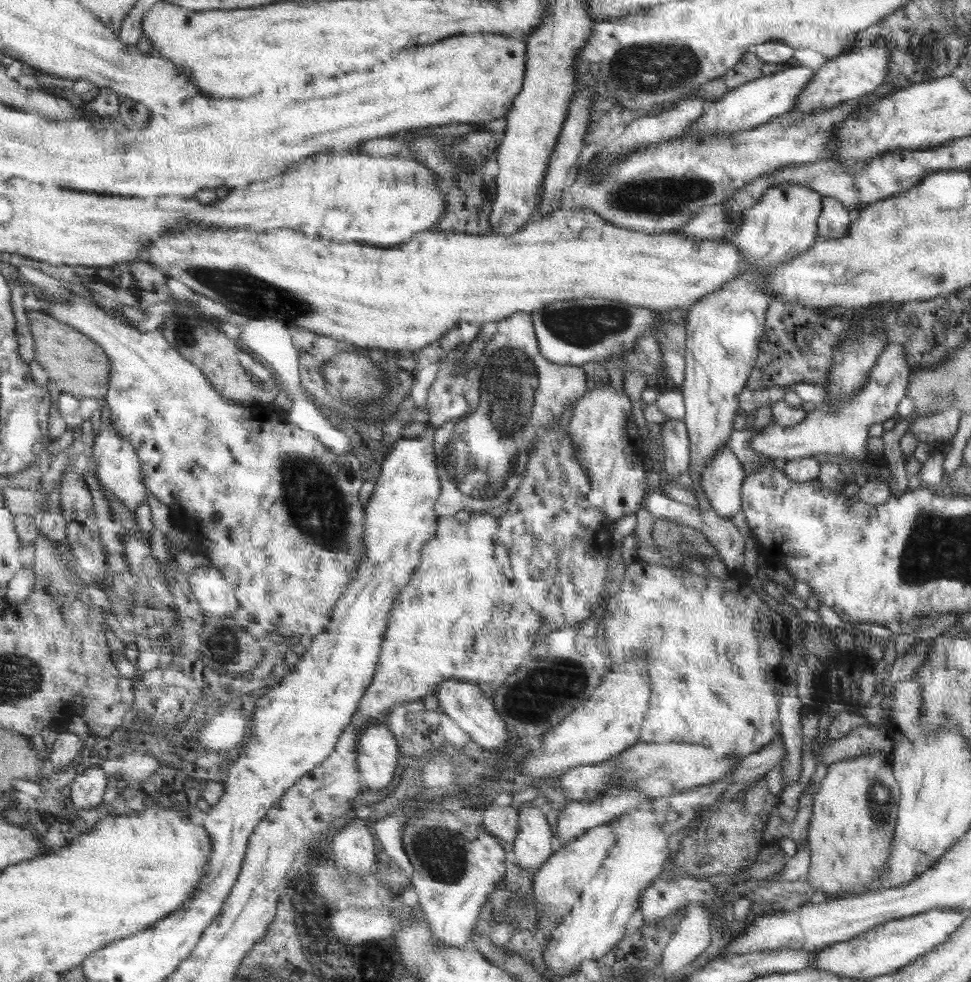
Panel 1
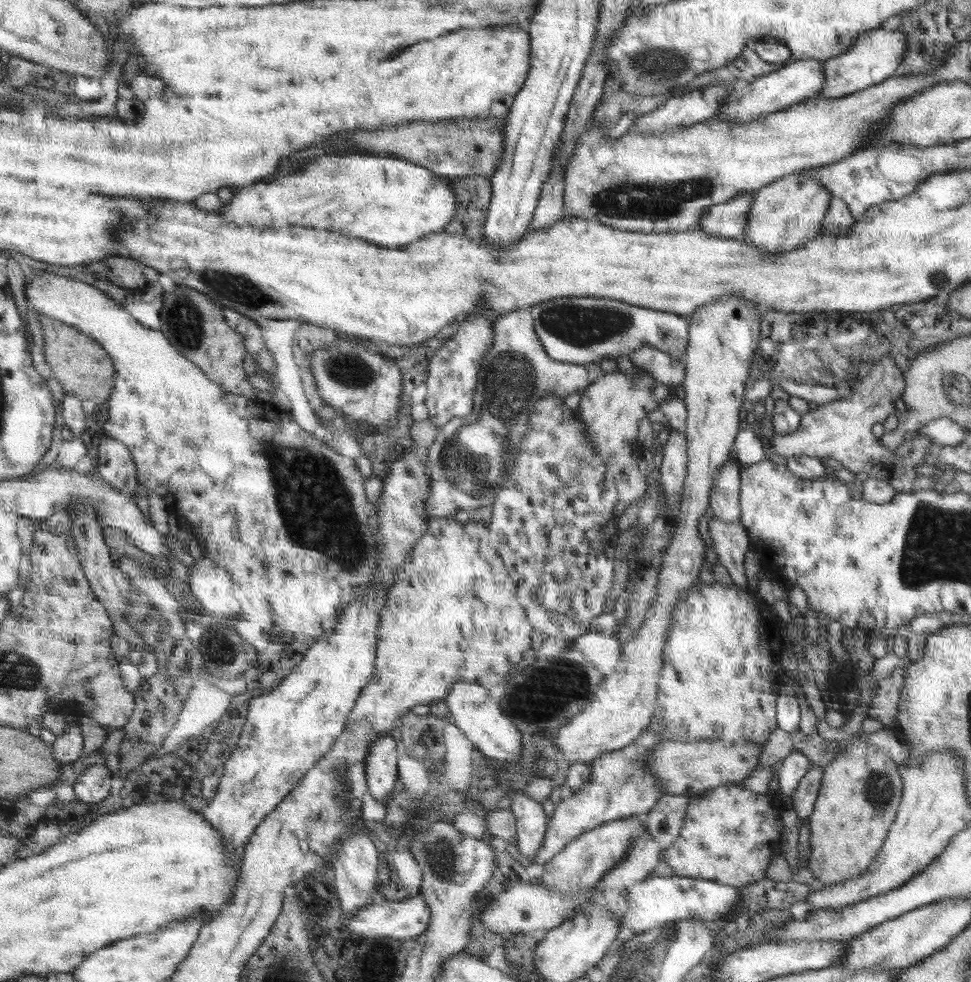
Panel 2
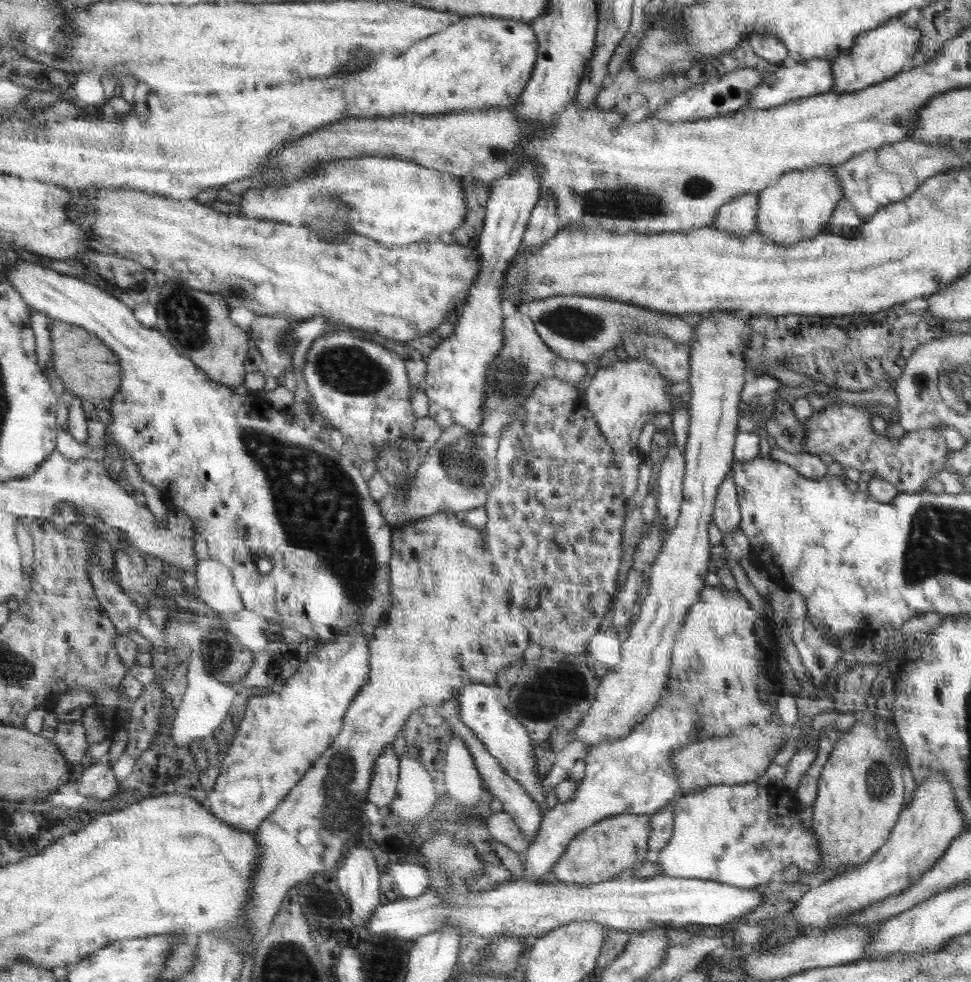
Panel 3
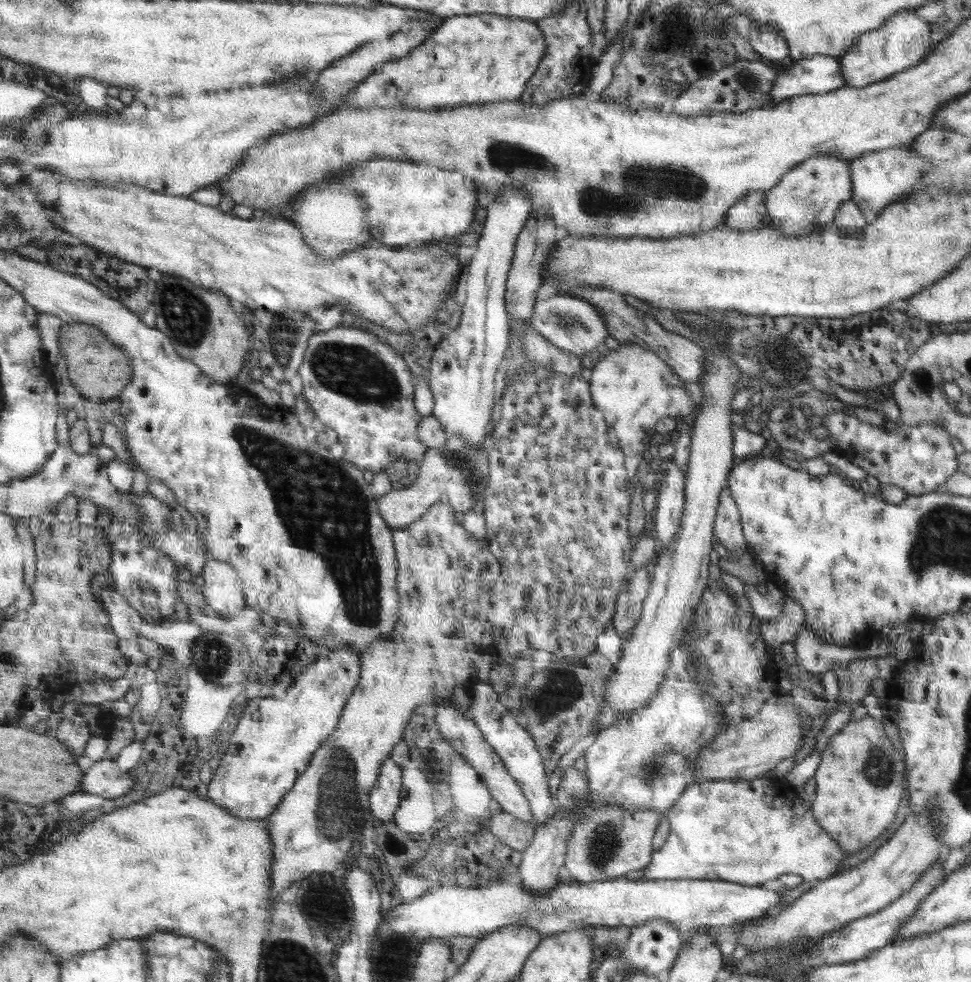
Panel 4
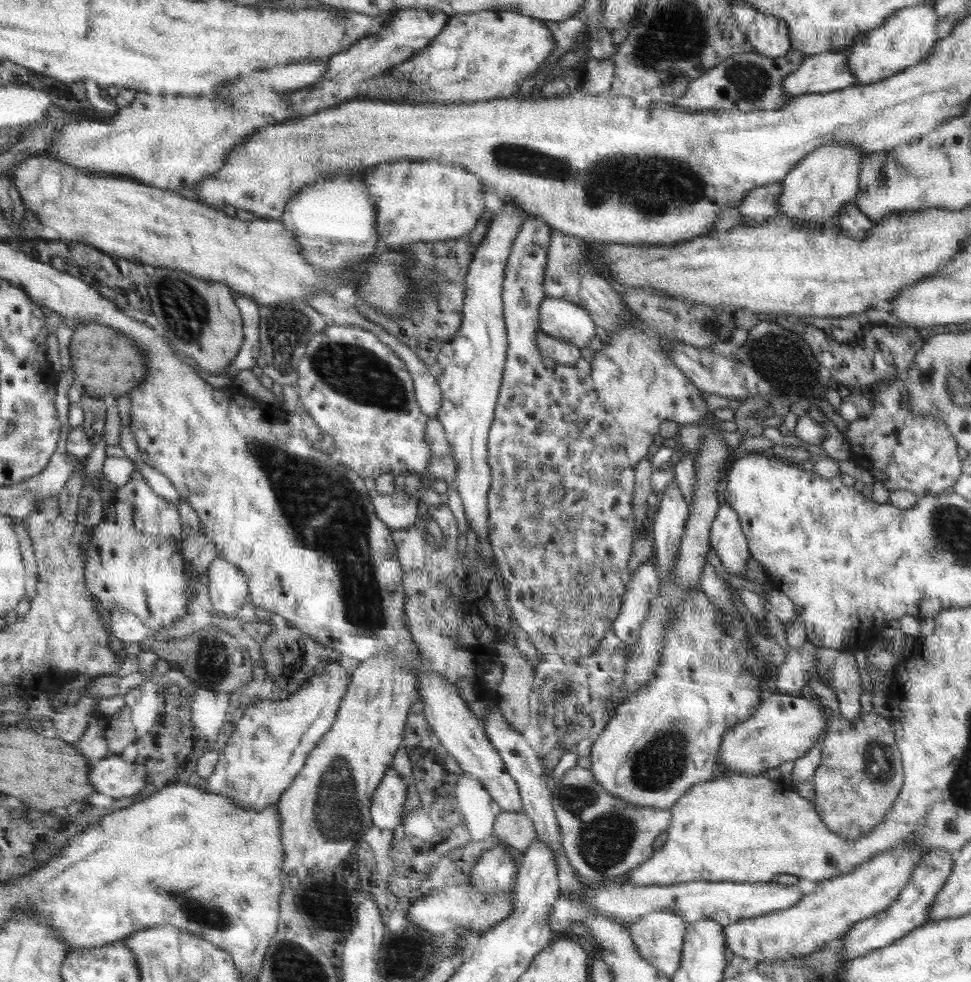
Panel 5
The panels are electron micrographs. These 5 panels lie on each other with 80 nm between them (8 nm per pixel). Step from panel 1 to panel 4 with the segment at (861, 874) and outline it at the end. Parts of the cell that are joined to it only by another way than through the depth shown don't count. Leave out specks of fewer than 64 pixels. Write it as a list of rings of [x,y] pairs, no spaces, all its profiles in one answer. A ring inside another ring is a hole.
[[[872,716],[852,720],[840,732],[832,734],[826,743],[826,749],[821,753],[814,778],[816,790],[811,810],[819,825],[839,844],[844,853],[859,853],[872,846],[874,840],[878,840],[894,822],[904,792],[904,764],[890,738],[884,734],[882,722],[874,720]]]

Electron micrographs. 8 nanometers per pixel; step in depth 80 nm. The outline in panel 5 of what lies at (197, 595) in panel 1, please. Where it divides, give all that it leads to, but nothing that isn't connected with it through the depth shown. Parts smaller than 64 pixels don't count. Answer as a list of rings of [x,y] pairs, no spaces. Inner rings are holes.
[[[214,559],[207,568],[208,596],[220,616],[232,618],[248,602],[247,578],[231,562]]]

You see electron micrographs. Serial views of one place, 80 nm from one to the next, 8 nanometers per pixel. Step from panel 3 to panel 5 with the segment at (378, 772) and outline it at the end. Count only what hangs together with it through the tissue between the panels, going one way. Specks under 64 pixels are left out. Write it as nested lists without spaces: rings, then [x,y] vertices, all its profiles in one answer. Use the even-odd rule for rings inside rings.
[[[394,769],[388,771],[375,792],[371,813],[374,824],[394,835],[403,819],[404,803],[407,797],[407,783]]]

